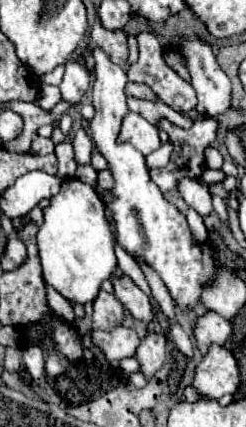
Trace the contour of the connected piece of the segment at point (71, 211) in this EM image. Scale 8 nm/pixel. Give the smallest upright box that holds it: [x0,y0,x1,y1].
[36,178,118,302]

